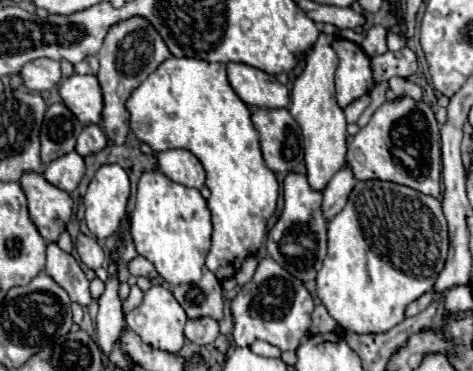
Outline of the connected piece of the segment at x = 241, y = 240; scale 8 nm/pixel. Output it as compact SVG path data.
M170 56L132 90L126 110L134 136L152 146L154 152L186 148L202 162L206 186L212 192L208 208L214 224L206 268L220 280L234 276L244 258L254 254L264 240L268 218L278 204L278 180L262 160L258 130L250 120L248 106L230 88L226 66L222 62Z

